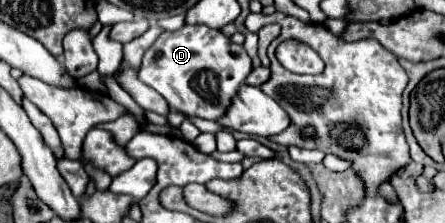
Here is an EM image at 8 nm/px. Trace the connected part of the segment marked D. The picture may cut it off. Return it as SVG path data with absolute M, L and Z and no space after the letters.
M183 25L179 31L161 33L145 51L139 79L157 89L171 109L213 121L227 111L231 97L245 83L249 71L251 59L243 45L235 45L221 31L209 29L207 25Z

